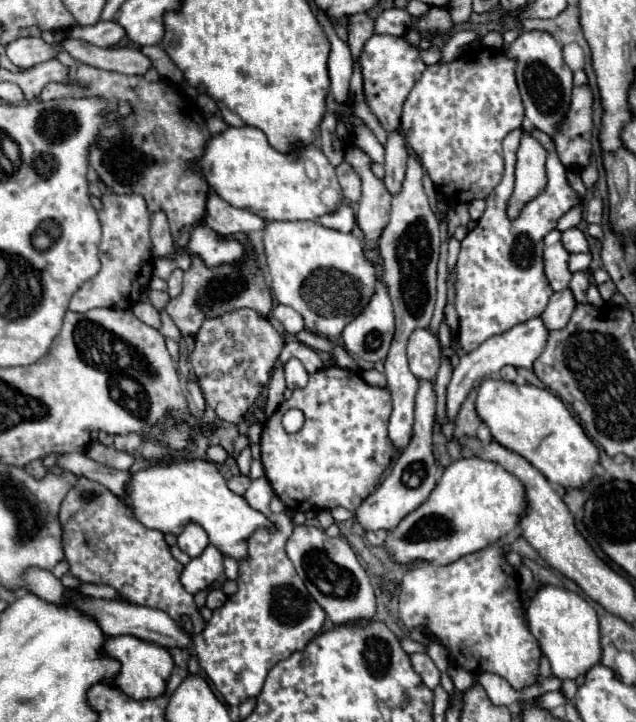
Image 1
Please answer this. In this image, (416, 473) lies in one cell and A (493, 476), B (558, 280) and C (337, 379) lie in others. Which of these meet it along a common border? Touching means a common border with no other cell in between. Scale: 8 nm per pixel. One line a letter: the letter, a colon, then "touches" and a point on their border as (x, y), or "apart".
A: touches (419, 504)
B: apart
C: touches (379, 484)

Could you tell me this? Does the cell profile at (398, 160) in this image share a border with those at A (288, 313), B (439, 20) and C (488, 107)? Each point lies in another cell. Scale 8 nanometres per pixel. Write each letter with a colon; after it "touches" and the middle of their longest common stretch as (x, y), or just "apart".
A: apart
B: apart
C: touches (403, 135)

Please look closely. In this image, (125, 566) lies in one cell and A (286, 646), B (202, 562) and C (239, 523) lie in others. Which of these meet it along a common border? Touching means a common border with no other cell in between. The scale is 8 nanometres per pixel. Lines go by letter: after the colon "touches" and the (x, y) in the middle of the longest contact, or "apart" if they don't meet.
A: touches (201, 630)
B: touches (181, 582)
C: touches (138, 519)

